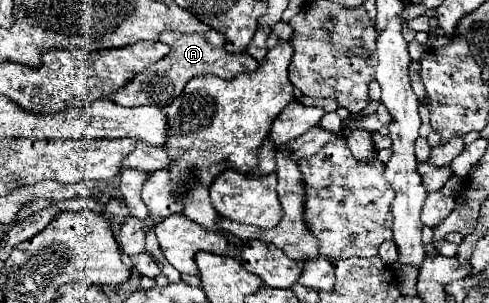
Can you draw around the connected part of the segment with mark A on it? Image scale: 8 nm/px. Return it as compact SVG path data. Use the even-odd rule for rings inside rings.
M211 29L207 33L177 33L177 31L165 31L159 35L161 43L167 43L171 47L169 55L161 61L149 65L145 71L135 75L121 91L117 91L111 99L123 107L137 107L137 105L157 105L167 107L187 85L189 79L197 75L217 75L223 79L233 79L237 73L249 73L259 67L259 61L255 61L251 55L245 53L229 53L225 49L225 35Z

